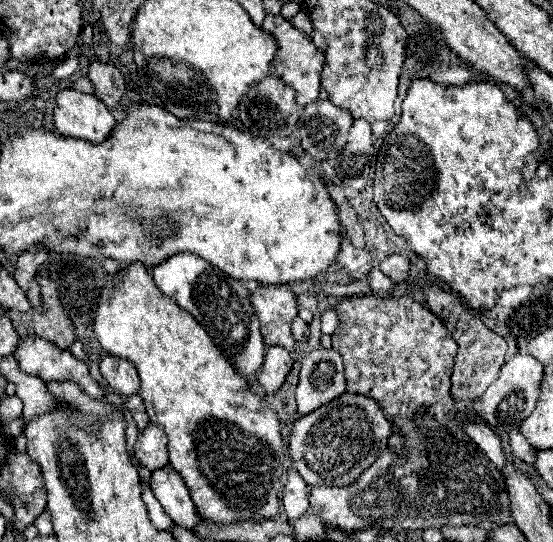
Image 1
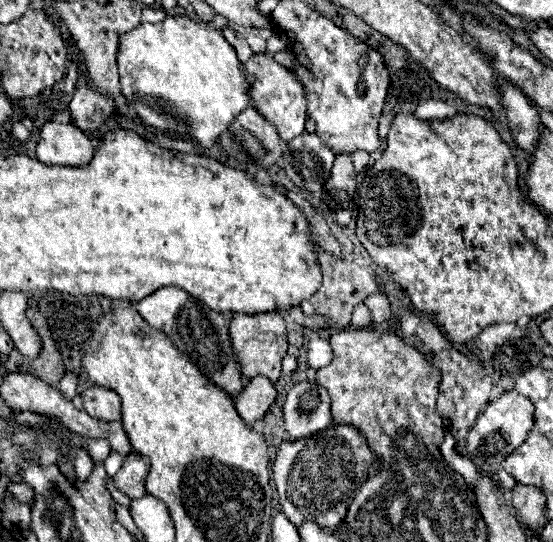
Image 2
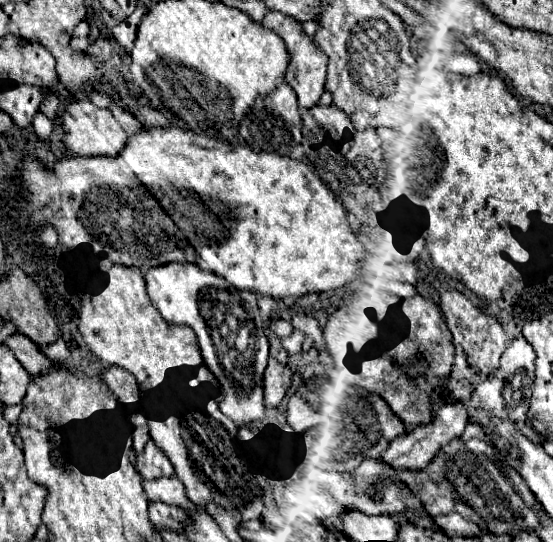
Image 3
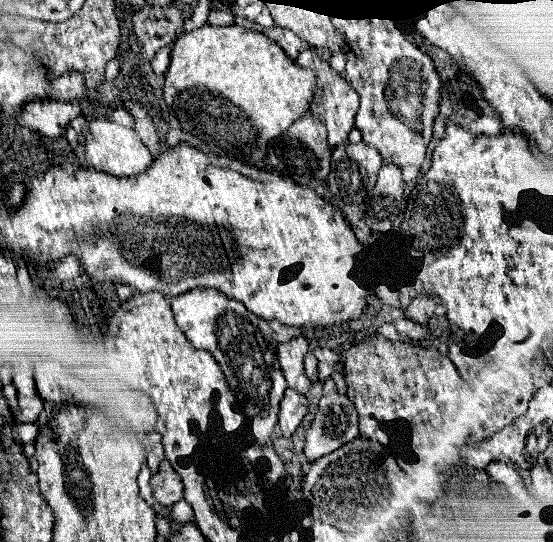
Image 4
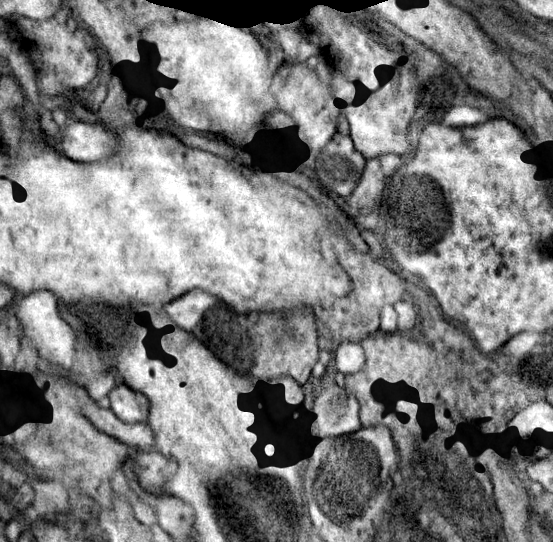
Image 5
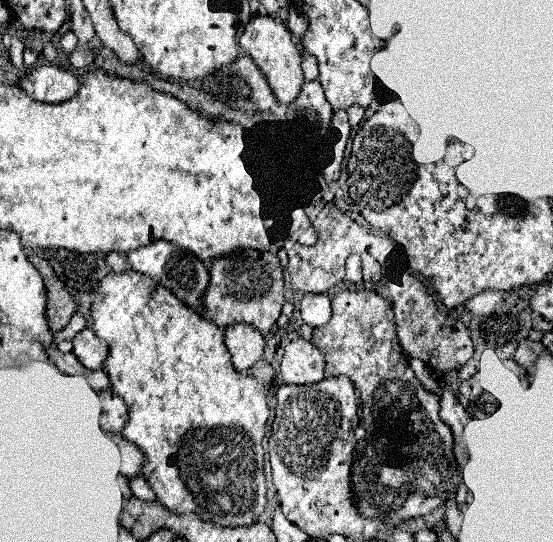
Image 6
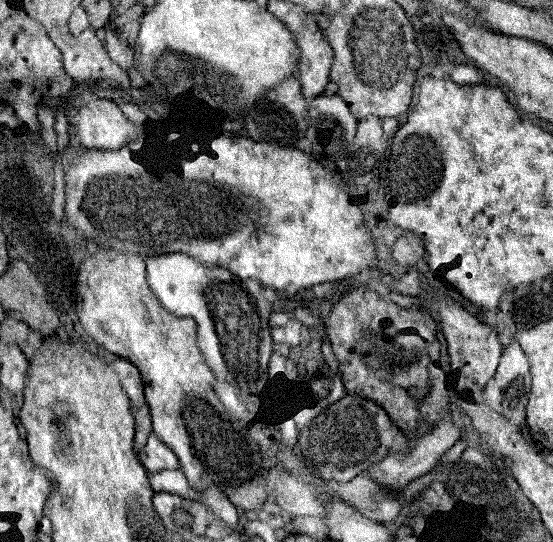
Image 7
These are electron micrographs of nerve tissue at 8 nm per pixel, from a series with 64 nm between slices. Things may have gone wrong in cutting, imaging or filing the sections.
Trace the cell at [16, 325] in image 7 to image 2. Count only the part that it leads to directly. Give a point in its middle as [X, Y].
[24, 393]

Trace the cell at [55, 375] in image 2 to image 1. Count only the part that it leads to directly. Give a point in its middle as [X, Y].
[52, 322]

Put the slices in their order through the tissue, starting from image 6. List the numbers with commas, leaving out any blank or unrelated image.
6, 5, 2, 1, 4, 3, 7

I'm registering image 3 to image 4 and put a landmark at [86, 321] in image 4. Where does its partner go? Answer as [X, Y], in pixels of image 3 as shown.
[64, 301]

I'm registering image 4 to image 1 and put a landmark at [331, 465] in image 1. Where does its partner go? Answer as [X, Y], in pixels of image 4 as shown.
[341, 509]

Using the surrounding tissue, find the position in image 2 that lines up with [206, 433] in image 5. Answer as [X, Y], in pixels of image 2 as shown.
[178, 431]

